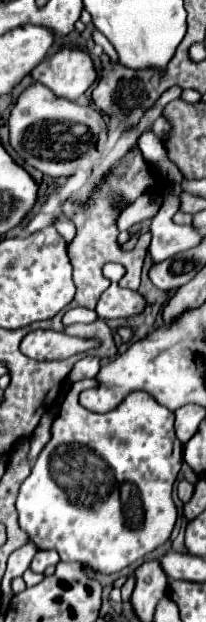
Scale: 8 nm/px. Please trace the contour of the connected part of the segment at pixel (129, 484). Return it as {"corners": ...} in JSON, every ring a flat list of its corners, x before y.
{"corners":[[96,378,74,382,72,388,68,390,68,394,64,396,64,402,60,404,58,416,52,422,52,430,50,430,52,438,42,448,42,452,38,454,38,458,36,458,36,462,32,466,32,474,20,486,20,494,18,494,18,500,16,500,16,510,18,510,20,528,30,536,30,540,34,540,34,544,38,548,56,550,60,554,60,560,64,560,64,562,82,562,84,566,88,566,88,568,92,568,96,572,114,574,114,572,124,570,126,566,130,566,138,558,144,558,150,550,154,550,154,548,158,548,158,546,162,546,162,544,166,544,170,540,170,534,172,534,172,528,174,528,176,516,178,516,174,500,172,500,172,488,174,488,176,476,178,476,180,466,182,466,184,446,182,446,182,442,178,442,178,438,174,434,174,412,168,410,166,406,158,404,148,392,130,392,114,410,110,410,106,414,96,414,96,412,90,412,90,410,82,408,80,402,78,402,78,394,97,385,98,380]]}

